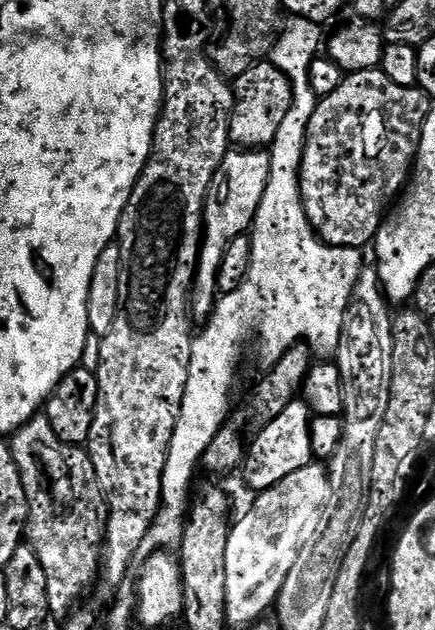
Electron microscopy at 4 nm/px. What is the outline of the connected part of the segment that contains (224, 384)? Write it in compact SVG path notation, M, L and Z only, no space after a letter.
M288 17L269 55L269 61L285 72L293 100L269 147L269 184L265 184L261 208L257 208L257 216L249 231L249 272L239 287L216 301L214 312L200 329L204 330L192 337L189 380L185 384L185 400L165 460L161 504L145 540L141 540L140 559L174 551L181 544L193 502L191 485L195 482L195 469L200 469L203 454L209 444L213 444L213 436L217 436L229 417L231 385L235 382L235 369L239 366L243 349L255 338L259 358L266 364L281 360L289 347L300 344L308 346L319 360L330 359L339 353L345 312L351 306L353 288L361 276L365 259L359 250L328 246L318 238L303 207L299 187L307 129L309 120L313 120L317 101L310 84L310 66L320 57L319 45L322 47L325 42L323 29L320 23L308 18Z

